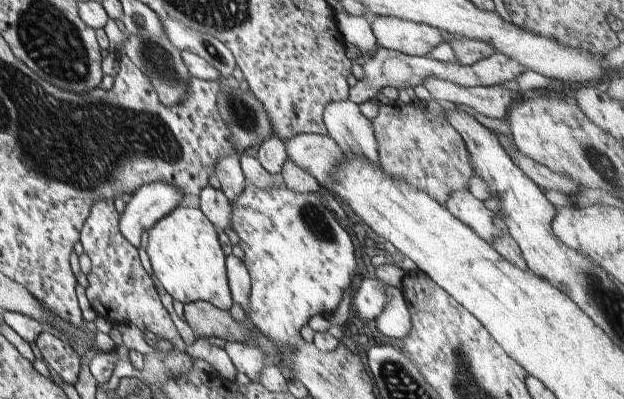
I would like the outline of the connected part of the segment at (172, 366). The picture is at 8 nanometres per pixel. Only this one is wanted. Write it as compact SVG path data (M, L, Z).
M97 201L90 210L90 214L80 232L80 242L84 253L92 262L91 273L87 277L89 287L86 289L98 316L109 320L112 324L125 323L136 326L142 331L150 330L163 340L169 340L173 347L164 358L164 366L169 379L177 379L180 375L187 375L193 367L193 358L186 351L186 344L177 331L169 312L159 299L154 279L145 271L139 259L139 253L121 234L120 214L115 209L114 202Z

